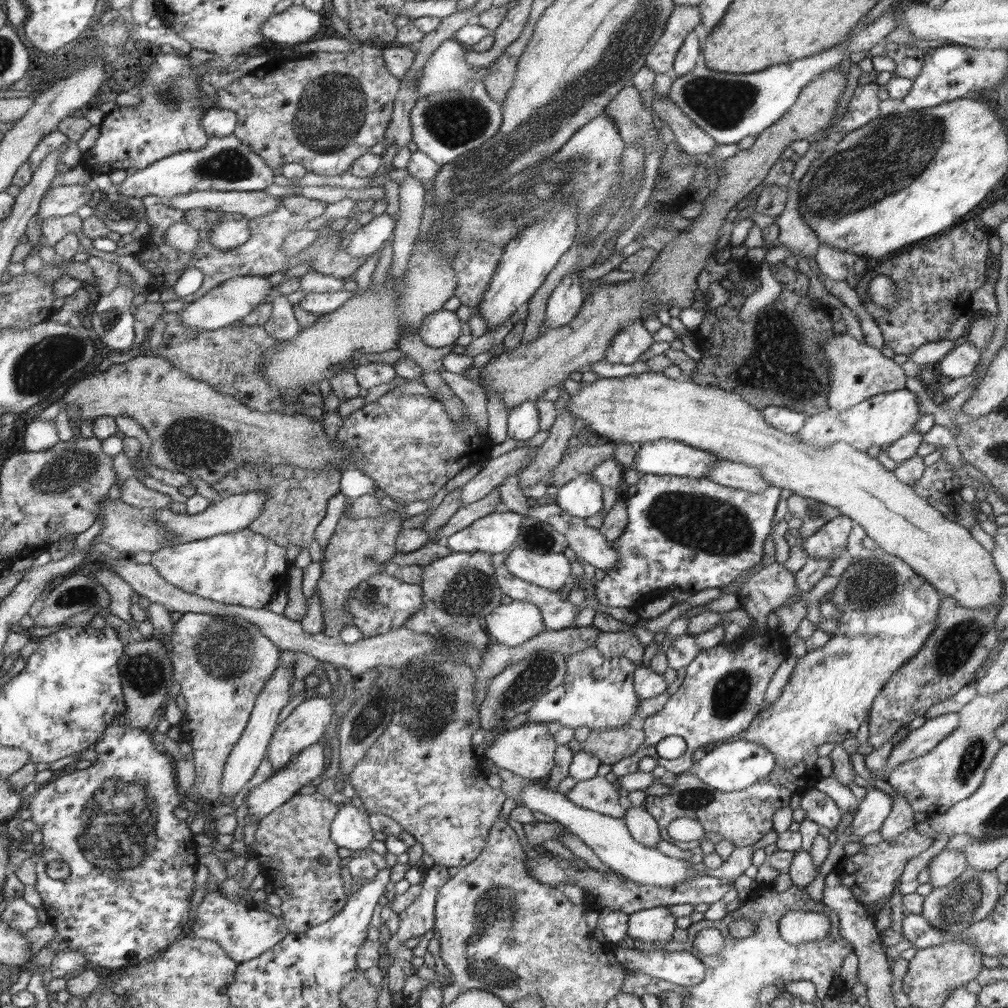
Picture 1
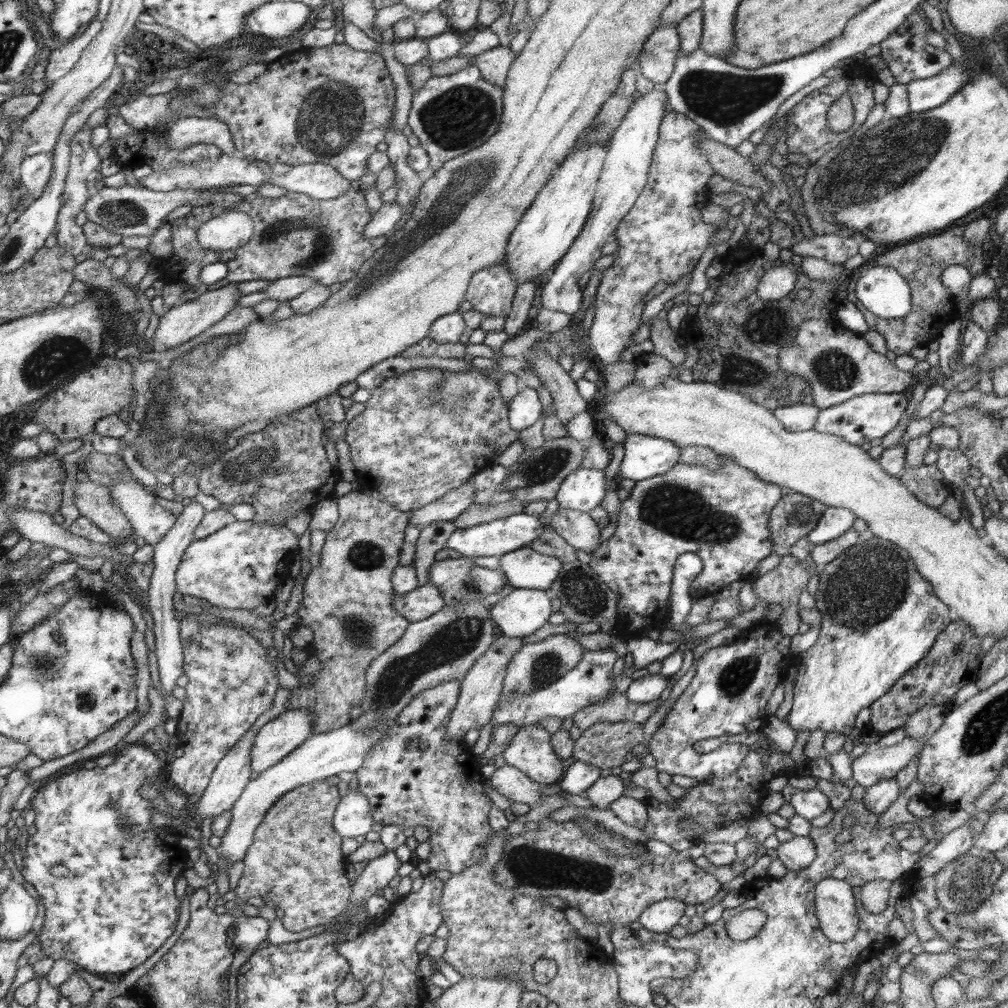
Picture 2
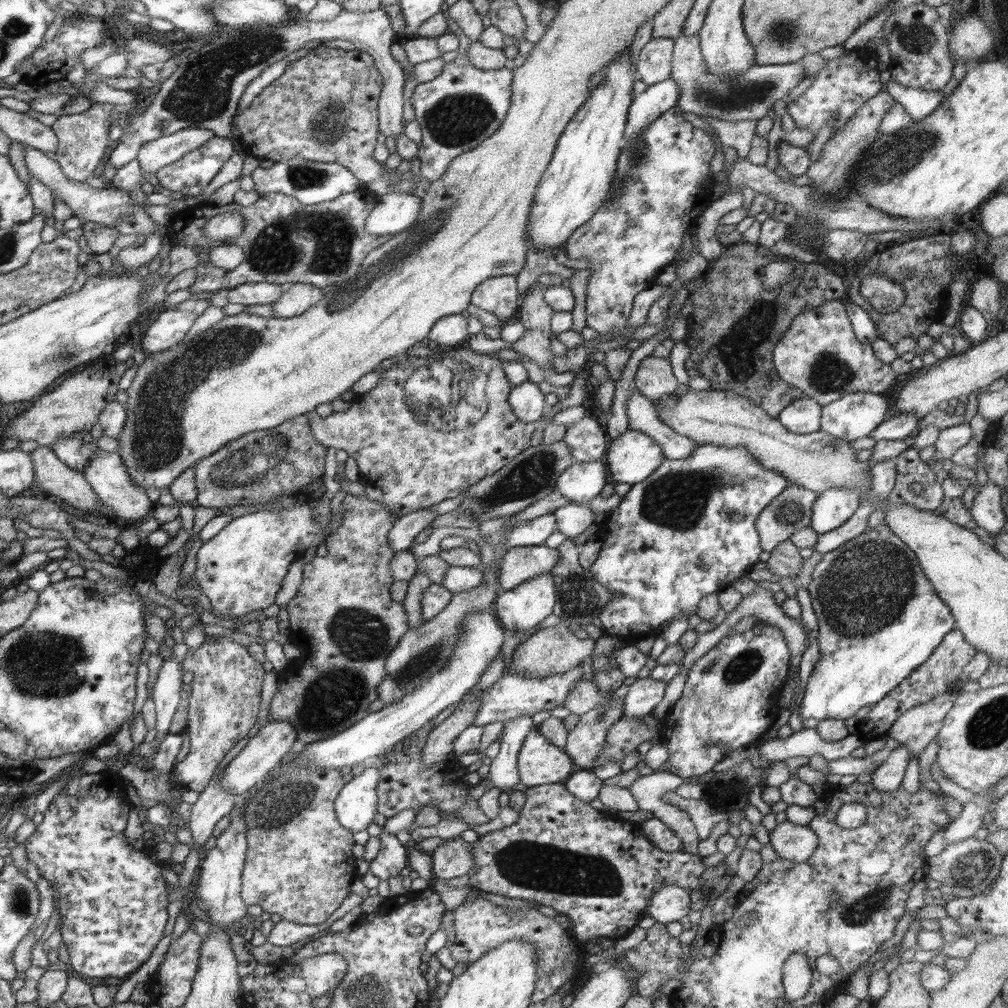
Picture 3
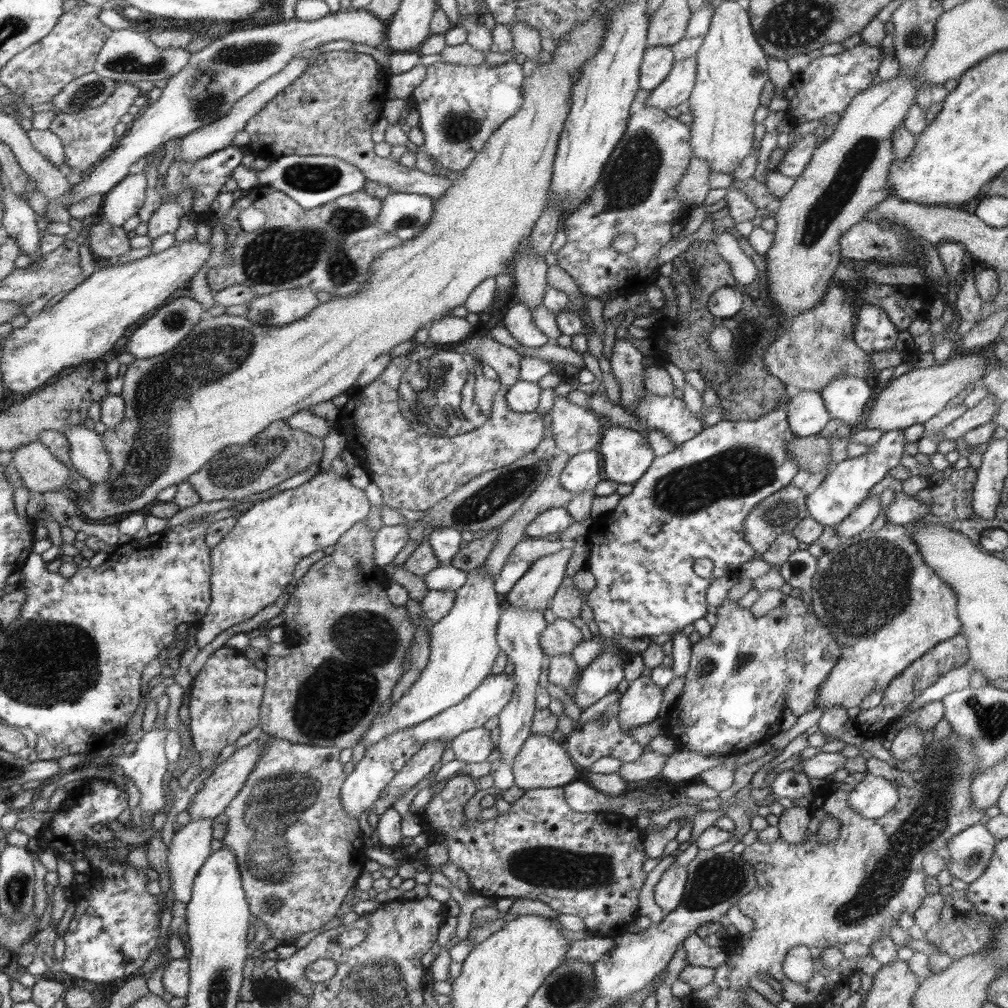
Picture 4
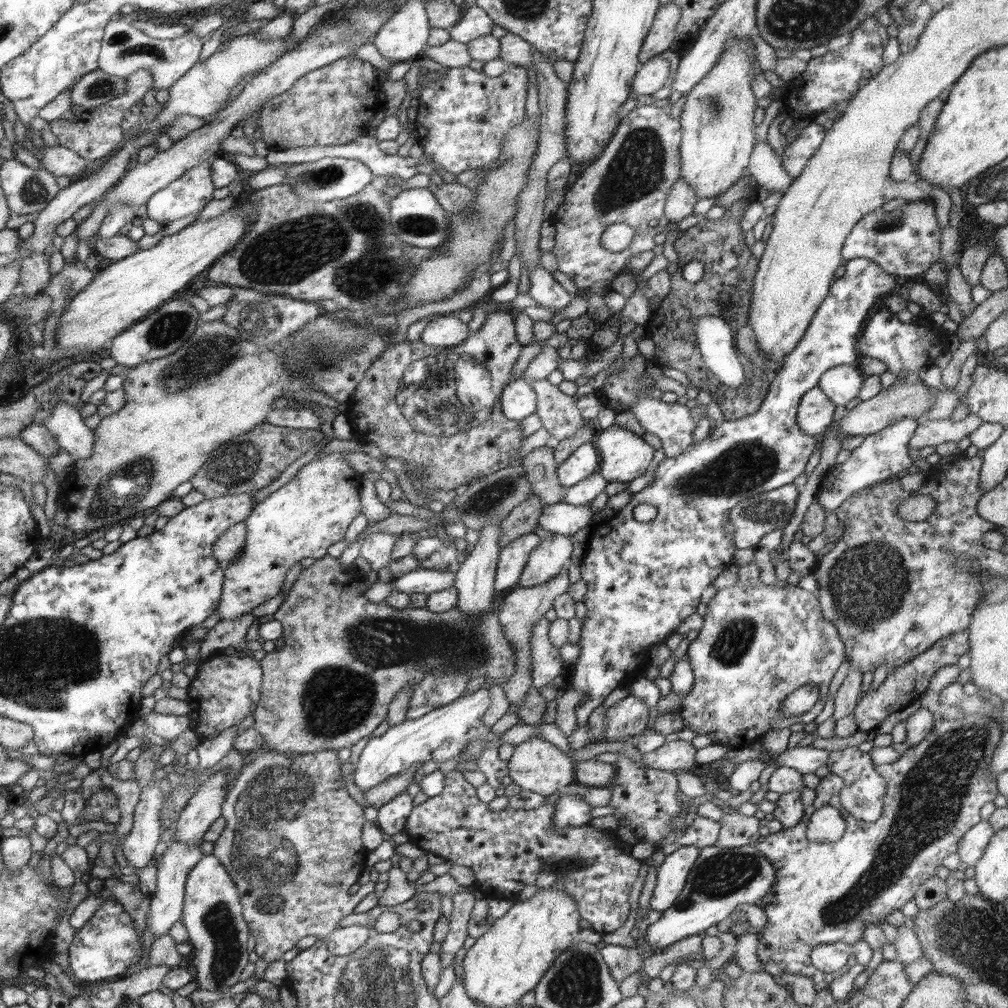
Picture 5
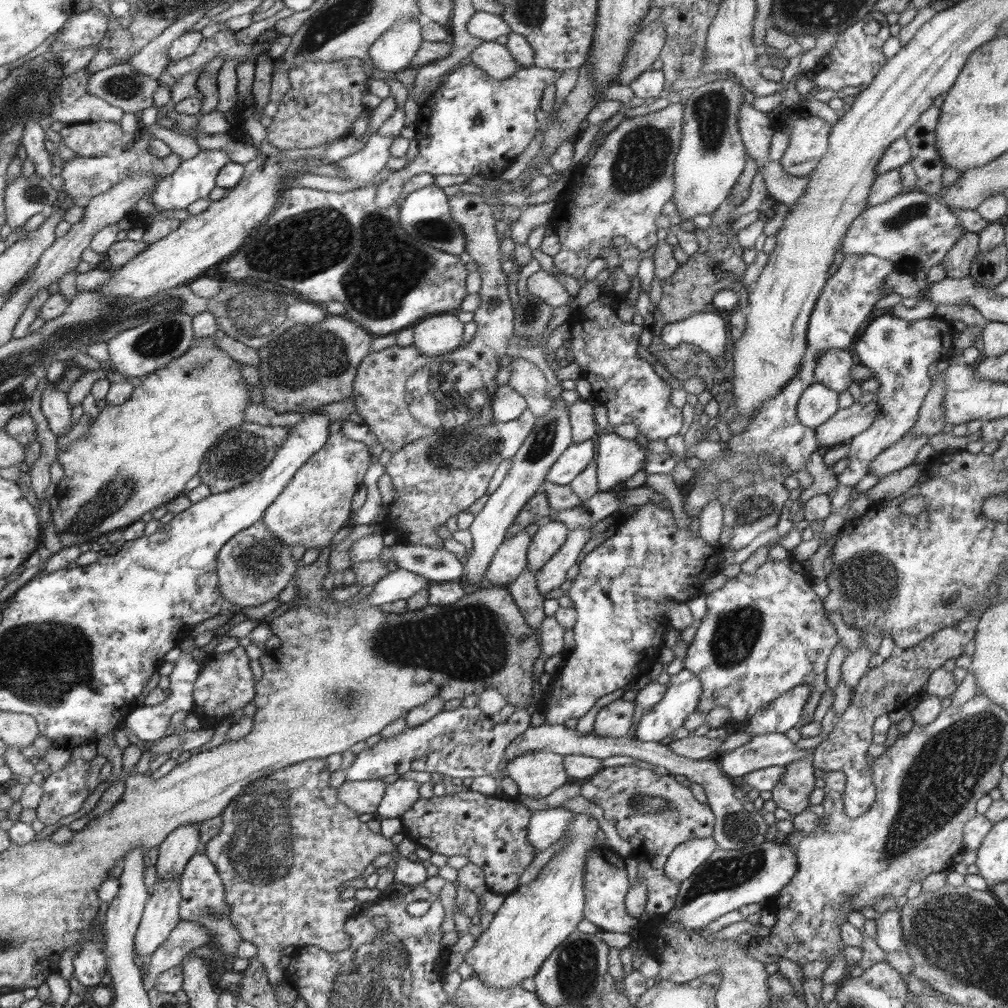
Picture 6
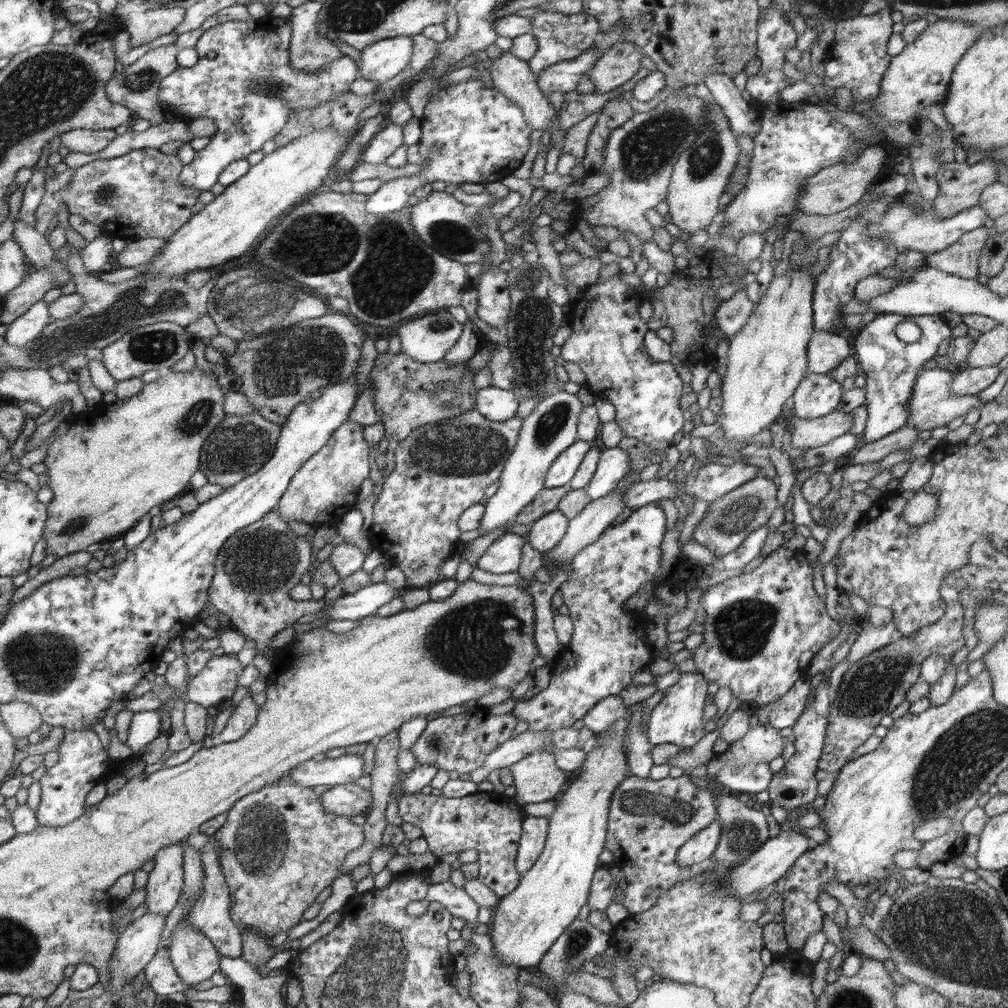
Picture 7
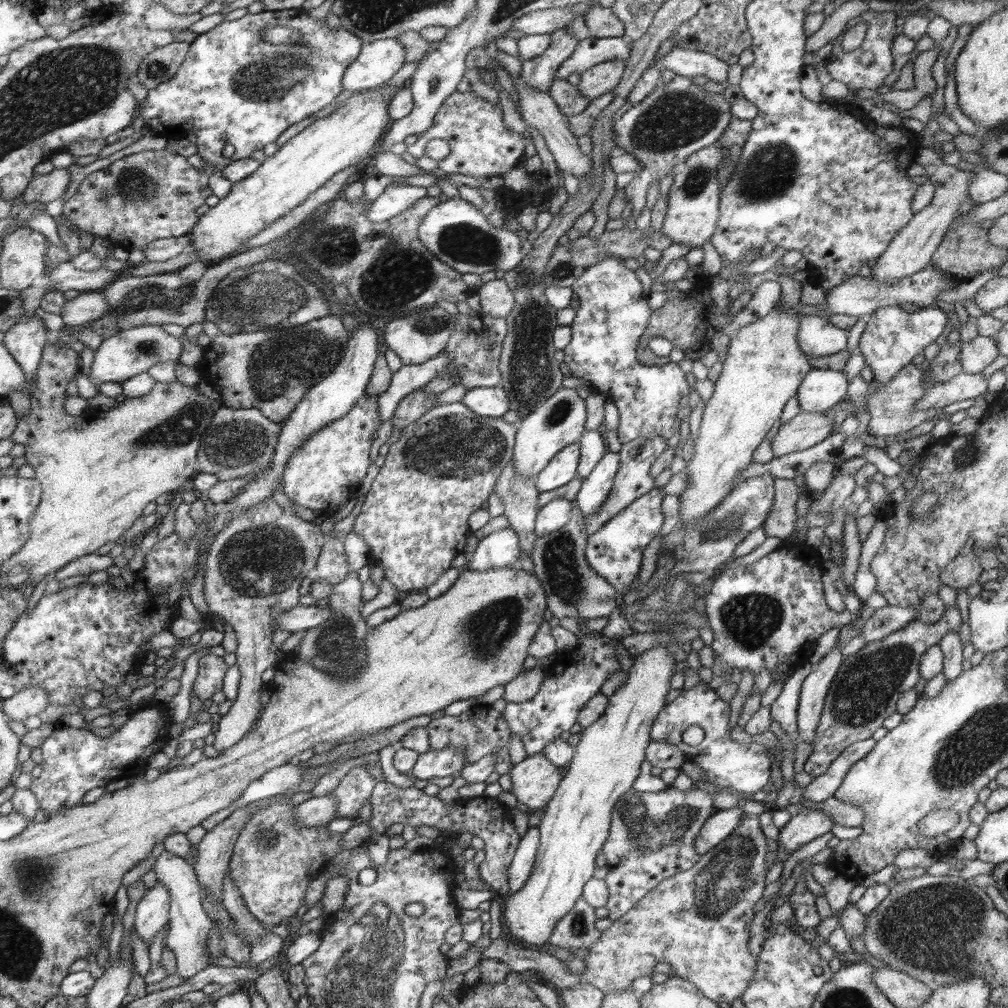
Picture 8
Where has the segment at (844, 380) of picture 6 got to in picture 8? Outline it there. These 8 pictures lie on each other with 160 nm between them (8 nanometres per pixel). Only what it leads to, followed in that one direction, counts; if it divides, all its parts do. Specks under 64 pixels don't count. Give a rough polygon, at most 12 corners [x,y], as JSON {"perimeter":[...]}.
{"perimeter":[[822,315],[800,319],[807,357],[846,351],[848,331]]}

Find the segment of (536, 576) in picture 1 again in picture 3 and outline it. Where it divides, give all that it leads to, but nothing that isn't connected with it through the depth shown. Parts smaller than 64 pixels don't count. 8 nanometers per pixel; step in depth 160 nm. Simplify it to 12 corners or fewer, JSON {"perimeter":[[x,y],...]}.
{"perimeter":[[509,548],[500,562],[501,590],[550,573],[558,549]]}

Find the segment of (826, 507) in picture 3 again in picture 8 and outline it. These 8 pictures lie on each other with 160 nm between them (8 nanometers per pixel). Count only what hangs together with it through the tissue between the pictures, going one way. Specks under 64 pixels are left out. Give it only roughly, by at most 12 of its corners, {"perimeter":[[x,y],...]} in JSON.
{"perimeter":[[938,306],[867,316],[857,349],[886,384],[944,332]]}

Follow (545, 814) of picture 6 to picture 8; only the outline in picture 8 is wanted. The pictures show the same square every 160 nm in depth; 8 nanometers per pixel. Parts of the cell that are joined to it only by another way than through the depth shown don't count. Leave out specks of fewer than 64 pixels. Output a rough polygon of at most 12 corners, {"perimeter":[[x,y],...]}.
{"perimeter":[[528,827],[508,867],[509,894],[532,874],[540,831]]}

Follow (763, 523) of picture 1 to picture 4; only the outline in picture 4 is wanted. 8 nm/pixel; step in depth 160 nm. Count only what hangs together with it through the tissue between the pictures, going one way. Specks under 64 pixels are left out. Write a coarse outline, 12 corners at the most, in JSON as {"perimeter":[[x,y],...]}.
{"perimeter":[[787,402],[657,456],[602,516],[585,568],[603,653],[682,632],[710,579],[758,555],[745,518],[790,485]]}

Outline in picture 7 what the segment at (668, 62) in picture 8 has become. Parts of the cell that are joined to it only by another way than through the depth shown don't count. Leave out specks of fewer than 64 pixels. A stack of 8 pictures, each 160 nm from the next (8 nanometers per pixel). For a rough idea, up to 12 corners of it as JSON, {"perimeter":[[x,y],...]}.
{"perimeter":[[725,73],[704,75],[716,106],[736,136],[756,137],[759,114],[752,114]]}

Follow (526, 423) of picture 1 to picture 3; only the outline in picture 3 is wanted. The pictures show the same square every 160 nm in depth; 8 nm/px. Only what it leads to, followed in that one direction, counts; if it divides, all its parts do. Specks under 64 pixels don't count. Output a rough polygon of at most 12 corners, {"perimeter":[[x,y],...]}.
{"perimeter":[[536,383],[512,388],[509,403],[522,422],[538,423],[548,406]]}

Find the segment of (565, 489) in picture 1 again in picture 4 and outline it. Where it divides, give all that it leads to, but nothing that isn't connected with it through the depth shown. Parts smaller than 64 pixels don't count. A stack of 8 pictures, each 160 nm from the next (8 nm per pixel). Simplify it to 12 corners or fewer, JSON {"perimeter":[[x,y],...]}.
{"perimeter":[[595,449],[572,456],[559,476],[574,494],[593,492],[604,478]]}

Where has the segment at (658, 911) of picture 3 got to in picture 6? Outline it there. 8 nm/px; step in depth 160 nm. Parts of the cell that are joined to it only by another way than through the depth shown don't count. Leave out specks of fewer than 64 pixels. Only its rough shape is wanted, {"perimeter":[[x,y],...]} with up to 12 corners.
{"perimeter":[[716,841],[680,844],[665,862],[665,875],[684,882],[718,849]]}

